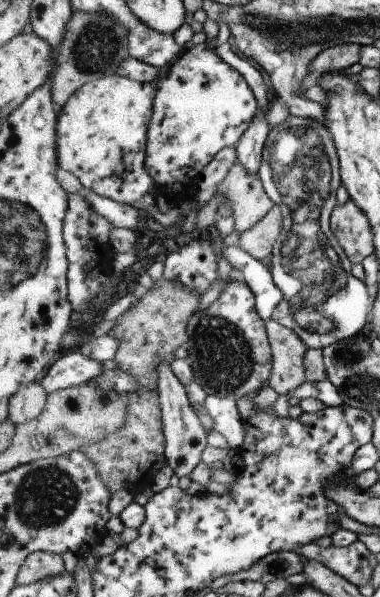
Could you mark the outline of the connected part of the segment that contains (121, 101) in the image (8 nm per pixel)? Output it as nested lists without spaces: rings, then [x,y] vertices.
[[[120,74],[109,75],[80,87],[58,114],[56,143],[60,167],[76,176],[83,188],[102,197],[128,205],[132,205],[134,201],[140,202],[155,186],[154,179],[146,171],[146,148],[156,97],[156,88],[151,83],[140,83]]]

